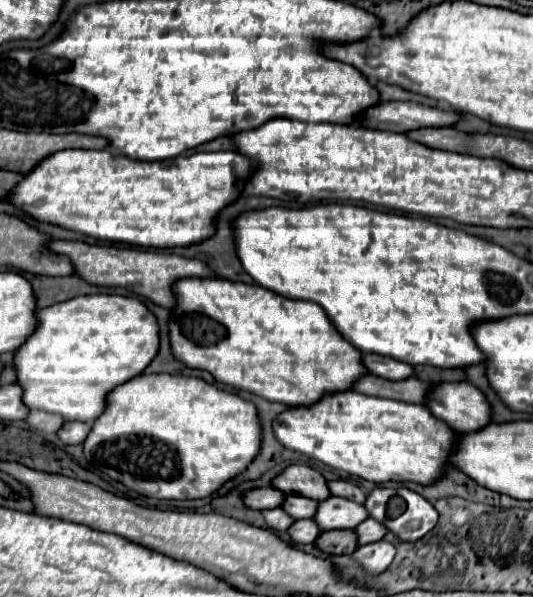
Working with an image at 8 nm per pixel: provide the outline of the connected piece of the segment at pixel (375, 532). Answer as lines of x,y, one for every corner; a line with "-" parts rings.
369,517
369,519
365,519
365,521
355,529
355,533
357,533
359,545
365,545
365,543
373,543
373,541
383,539
385,533
387,533
387,529
385,529
383,523
379,523
379,521
375,521
375,519

